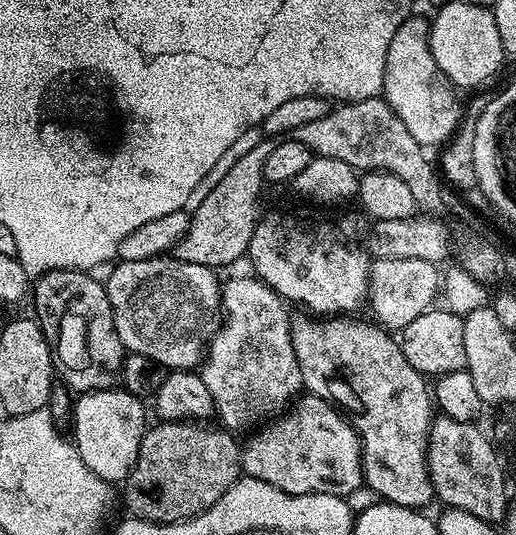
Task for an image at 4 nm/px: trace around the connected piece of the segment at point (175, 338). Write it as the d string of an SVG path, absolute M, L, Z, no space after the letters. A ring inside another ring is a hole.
M160 256L149 260L133 260L132 262L120 261L118 265L119 267L108 278L105 278L105 285L109 296L109 304L113 308L113 324L117 328L117 336L123 341L124 351L149 356L149 360L157 360L168 371L195 370L202 363L205 351L221 321L221 282L220 279L215 279L216 271L209 266L182 262L180 258L174 256Z

